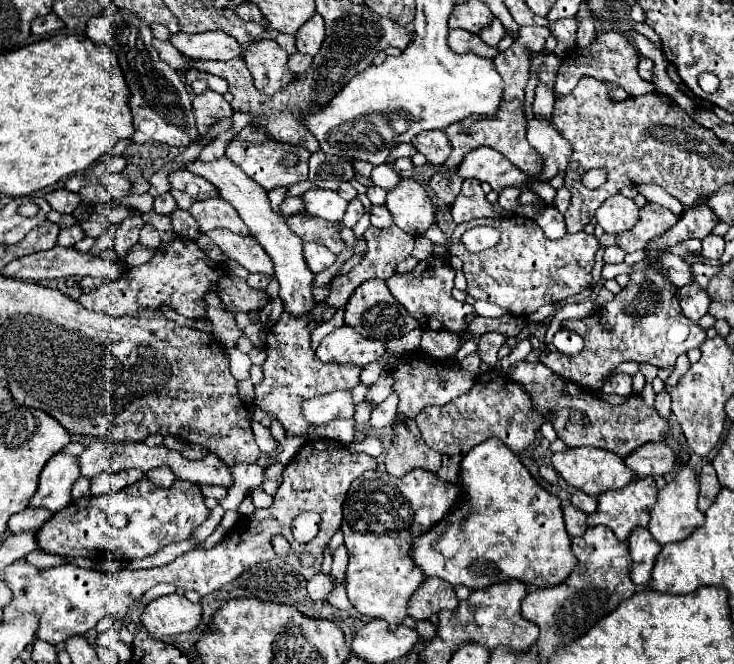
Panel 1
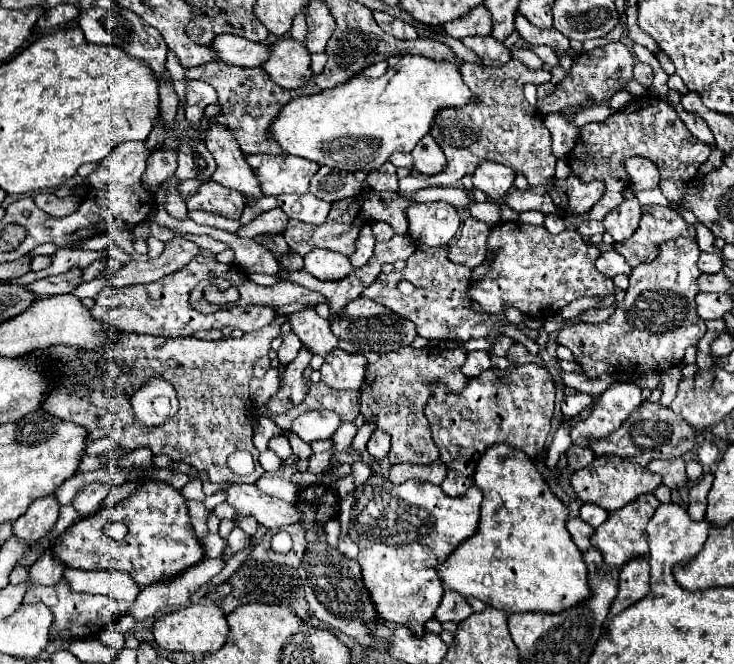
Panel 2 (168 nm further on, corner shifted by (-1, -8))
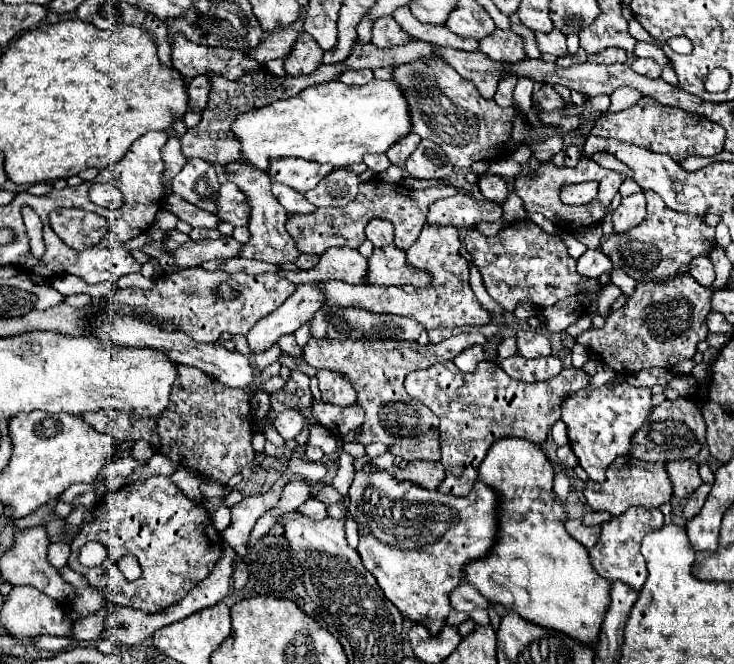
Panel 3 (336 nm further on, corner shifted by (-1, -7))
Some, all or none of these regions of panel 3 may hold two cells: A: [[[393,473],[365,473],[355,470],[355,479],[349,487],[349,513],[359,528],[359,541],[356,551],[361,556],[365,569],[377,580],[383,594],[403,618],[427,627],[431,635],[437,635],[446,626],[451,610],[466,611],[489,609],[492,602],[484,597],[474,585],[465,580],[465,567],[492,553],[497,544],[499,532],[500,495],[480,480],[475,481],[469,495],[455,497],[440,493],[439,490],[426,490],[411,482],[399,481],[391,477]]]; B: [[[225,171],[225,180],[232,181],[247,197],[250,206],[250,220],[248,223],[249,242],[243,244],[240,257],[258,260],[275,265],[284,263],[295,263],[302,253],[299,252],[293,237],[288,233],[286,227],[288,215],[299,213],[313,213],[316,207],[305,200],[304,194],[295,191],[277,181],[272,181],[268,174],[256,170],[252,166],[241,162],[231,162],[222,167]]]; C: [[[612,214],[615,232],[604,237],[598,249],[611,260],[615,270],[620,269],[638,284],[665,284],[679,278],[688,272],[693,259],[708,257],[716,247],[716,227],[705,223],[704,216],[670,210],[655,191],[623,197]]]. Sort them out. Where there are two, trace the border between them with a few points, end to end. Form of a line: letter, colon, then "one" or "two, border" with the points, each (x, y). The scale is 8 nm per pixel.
A: two, border (466, 582), (459, 584), (449, 594), (449, 601), (453, 608)
B: two, border (272, 181), (270, 183), (272, 196), (289, 214)
C: two, border (644, 192), (645, 216), (636, 225), (621, 232), (615, 232)

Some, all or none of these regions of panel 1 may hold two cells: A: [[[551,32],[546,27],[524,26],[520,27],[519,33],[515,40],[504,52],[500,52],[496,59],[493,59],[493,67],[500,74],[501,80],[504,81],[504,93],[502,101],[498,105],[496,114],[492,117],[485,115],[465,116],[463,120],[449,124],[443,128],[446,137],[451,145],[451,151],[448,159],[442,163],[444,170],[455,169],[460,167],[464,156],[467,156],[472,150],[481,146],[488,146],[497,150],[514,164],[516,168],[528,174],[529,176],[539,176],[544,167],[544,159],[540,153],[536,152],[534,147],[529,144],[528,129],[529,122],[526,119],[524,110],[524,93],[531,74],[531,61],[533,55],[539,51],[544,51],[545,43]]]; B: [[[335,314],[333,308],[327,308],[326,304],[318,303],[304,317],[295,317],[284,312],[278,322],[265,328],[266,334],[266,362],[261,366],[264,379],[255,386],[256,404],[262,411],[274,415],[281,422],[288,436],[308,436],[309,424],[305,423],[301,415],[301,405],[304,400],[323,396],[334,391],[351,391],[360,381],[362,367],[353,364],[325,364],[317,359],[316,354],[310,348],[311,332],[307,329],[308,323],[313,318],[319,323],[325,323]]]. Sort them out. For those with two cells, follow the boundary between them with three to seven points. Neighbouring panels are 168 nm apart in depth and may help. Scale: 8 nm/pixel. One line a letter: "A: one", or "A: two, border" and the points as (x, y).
A: one
B: one

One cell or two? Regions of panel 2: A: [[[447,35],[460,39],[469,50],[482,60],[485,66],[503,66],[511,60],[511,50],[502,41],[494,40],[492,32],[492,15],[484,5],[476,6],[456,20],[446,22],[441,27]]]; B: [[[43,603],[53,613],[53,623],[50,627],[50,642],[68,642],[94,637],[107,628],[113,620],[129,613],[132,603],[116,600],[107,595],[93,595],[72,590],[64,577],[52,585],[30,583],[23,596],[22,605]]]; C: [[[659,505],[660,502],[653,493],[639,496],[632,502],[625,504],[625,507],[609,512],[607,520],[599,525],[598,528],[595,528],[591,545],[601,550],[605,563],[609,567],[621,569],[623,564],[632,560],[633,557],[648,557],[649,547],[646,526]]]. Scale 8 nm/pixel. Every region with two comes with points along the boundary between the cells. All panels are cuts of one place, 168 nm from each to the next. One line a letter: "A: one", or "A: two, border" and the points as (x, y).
A: two, border (489, 35), (467, 35), (460, 39)
B: one
C: one

